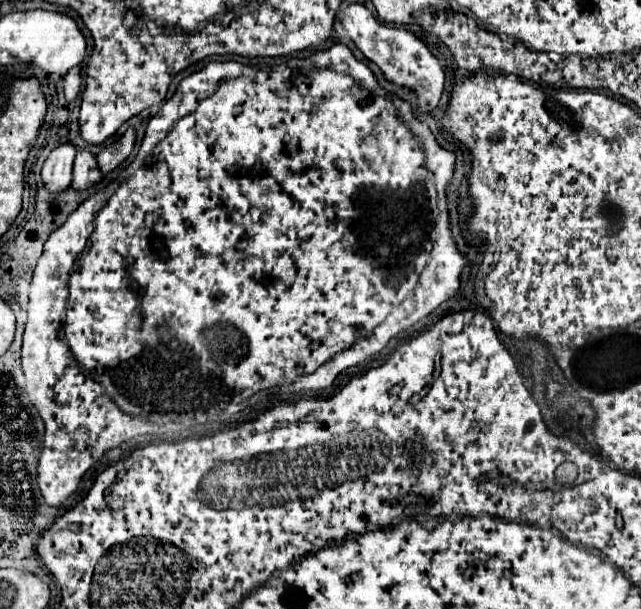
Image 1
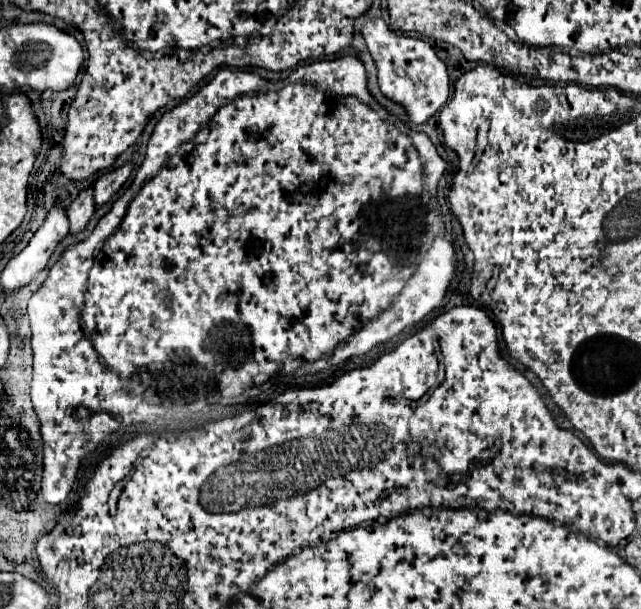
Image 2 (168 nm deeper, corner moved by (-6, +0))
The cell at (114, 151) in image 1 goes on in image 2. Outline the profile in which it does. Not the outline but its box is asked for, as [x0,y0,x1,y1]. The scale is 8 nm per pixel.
[95,164,131,210]

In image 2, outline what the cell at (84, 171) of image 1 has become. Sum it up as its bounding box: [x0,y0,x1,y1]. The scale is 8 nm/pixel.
[65,188,93,234]

